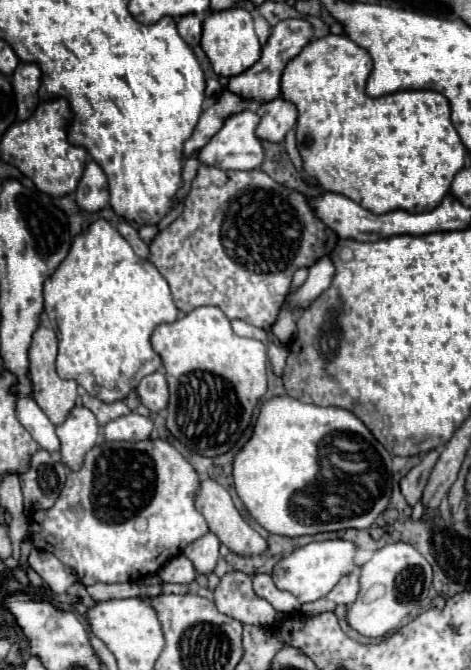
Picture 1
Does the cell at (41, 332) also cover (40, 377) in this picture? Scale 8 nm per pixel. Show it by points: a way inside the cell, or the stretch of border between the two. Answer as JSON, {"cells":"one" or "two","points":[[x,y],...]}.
{"cells":"one","points":[[43,372]]}

